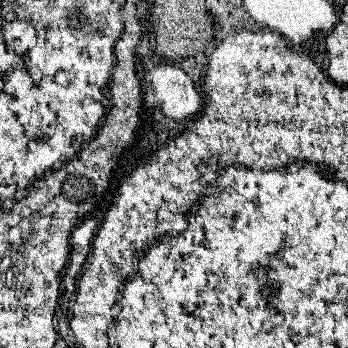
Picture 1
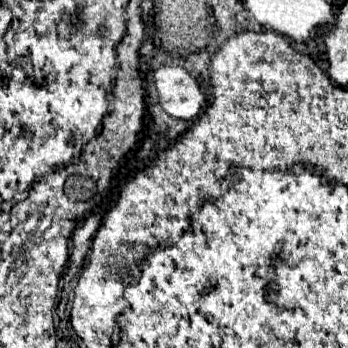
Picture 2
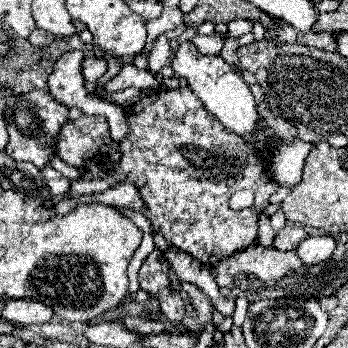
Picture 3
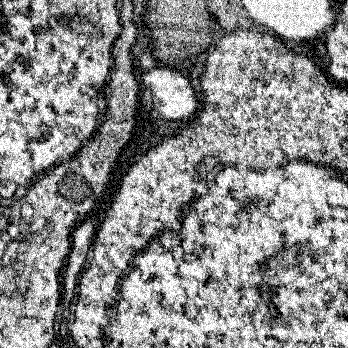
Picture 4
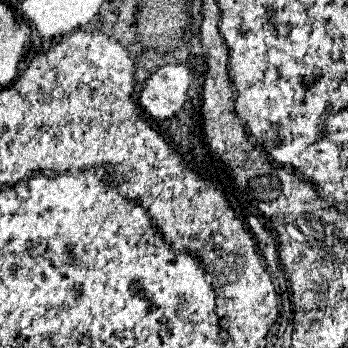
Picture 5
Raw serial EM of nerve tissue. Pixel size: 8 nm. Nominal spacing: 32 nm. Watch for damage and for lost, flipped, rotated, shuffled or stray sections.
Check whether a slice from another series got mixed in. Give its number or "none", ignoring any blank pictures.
3

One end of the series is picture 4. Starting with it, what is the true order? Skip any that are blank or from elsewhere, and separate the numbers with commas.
4, 1, 2, 5

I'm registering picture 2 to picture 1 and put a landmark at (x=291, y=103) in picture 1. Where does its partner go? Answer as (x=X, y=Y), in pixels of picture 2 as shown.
(x=291, y=103)

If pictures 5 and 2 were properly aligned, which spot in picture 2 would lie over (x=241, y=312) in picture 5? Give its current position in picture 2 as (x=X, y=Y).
(x=106, y=312)

